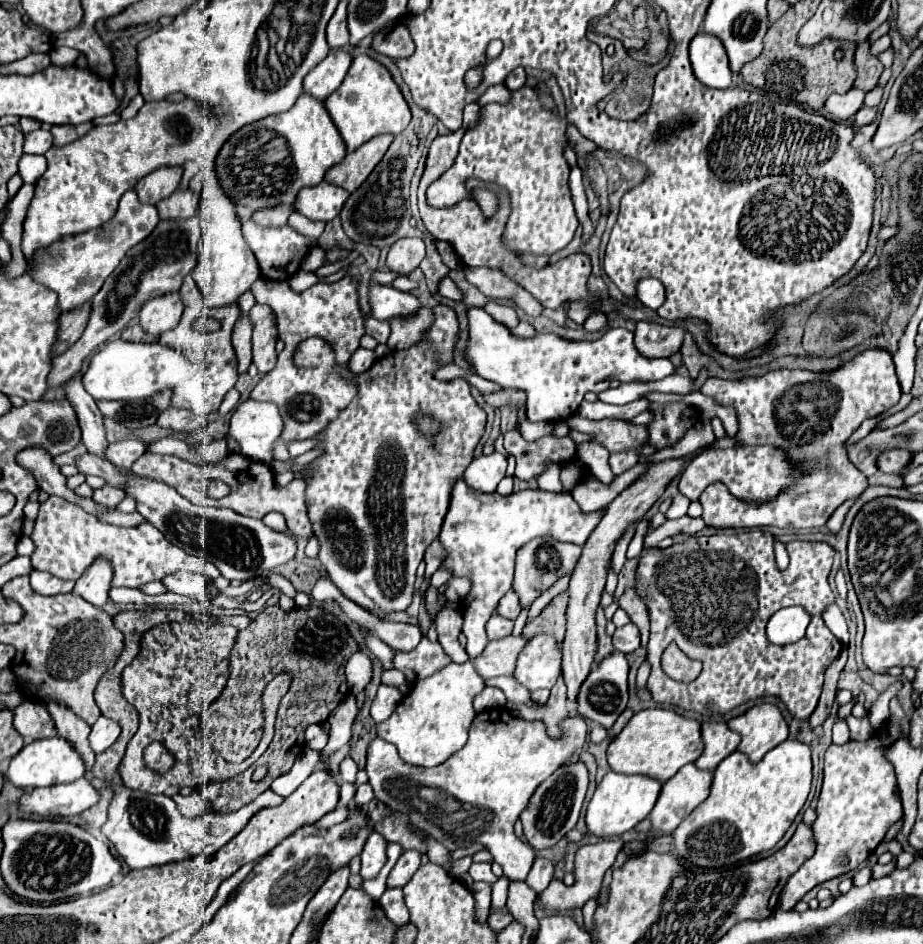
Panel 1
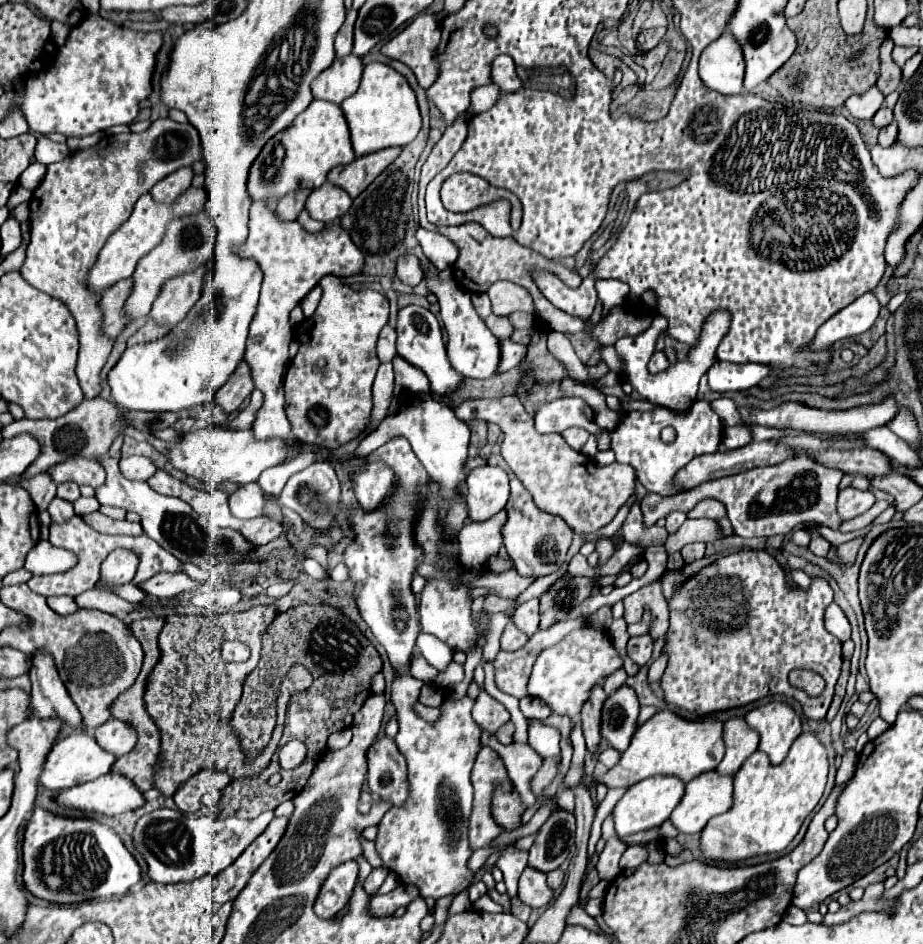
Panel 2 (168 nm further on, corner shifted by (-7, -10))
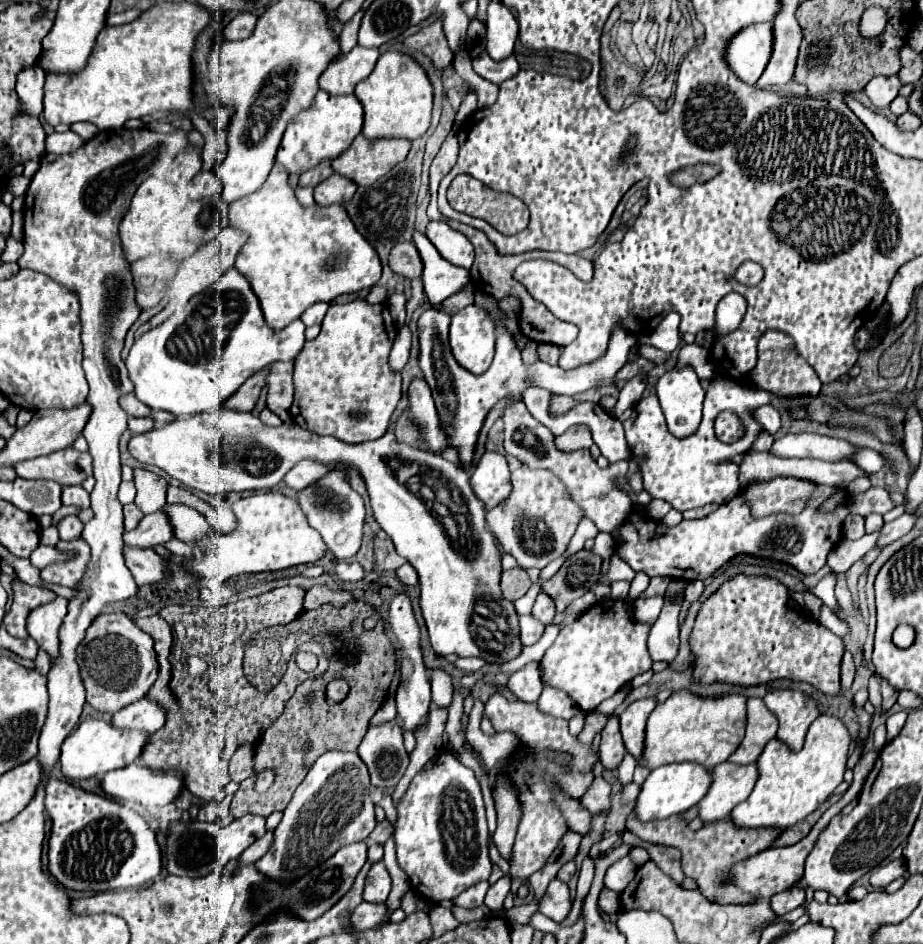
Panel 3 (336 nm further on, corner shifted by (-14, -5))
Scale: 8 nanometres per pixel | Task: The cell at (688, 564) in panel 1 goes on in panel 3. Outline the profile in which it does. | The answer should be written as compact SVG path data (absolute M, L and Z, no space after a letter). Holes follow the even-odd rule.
M738 573L726 579L708 599L702 601L700 611L690 633L690 653L694 659L692 677L700 683L730 683L730 685L764 685L776 679L804 681L824 695L840 693L840 663L844 655L842 637L834 635L822 623L806 615L802 607L790 605L788 587L768 575Z

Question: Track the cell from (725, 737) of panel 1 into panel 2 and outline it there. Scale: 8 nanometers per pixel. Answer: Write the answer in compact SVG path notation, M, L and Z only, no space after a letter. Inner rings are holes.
M731 718L725 722L723 740L727 754L717 766L717 772L733 776L741 768L741 764L757 750L759 736L757 732L753 732L753 728L749 728L749 724L745 724L745 718Z

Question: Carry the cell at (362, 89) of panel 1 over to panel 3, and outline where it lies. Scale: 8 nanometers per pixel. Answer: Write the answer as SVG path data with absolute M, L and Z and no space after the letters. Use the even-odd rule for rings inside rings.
M386 51L380 55L372 75L356 85L354 95L364 107L362 135L366 139L408 139L424 135L432 115L432 85L424 69L408 55Z

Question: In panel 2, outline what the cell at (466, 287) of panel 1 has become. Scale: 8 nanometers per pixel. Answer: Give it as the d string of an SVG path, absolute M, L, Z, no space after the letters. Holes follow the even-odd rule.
M490 314L485 320L488 328L499 339L509 338L514 330L512 324L506 317Z

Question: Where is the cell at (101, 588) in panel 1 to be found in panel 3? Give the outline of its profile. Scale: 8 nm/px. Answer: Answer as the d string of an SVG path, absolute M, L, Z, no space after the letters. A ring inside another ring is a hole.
M162 511L144 515L140 525L132 531L124 533L124 543L128 547L154 549L158 545L166 545L172 539L172 529L168 527L168 519L164 519Z

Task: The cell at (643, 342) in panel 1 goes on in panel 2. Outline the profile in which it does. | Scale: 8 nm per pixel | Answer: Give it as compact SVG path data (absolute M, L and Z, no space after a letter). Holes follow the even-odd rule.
M655 352L655 354L651 356L651 360L649 360L649 372L651 372L651 374L663 372L667 366L669 366L669 362L667 362L667 358L665 358L663 352Z

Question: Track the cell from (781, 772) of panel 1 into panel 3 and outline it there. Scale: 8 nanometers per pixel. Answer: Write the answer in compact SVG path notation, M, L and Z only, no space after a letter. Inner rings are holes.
M820 715L808 729L806 743L802 751L792 753L784 743L772 739L756 761L758 779L746 801L742 801L730 813L730 821L738 829L760 829L770 827L786 831L796 823L804 821L812 811L816 811L842 783L846 769L850 735L840 719L830 715Z

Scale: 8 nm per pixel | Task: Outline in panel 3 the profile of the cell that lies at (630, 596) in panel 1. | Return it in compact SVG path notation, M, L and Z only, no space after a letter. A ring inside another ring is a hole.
M652 577L648 589L640 597L654 597L654 595L664 595L670 579L668 577Z

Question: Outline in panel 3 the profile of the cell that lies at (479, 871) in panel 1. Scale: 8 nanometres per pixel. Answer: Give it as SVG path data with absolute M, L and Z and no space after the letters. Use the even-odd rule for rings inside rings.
M480 881L480 883L468 887L464 893L460 893L454 899L454 905L460 905L460 907L480 907L484 903L486 891L488 891L488 881Z

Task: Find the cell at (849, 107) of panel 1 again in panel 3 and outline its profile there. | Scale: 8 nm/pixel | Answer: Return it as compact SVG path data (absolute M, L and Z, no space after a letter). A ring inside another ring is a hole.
M896 75L892 77L876 77L872 79L866 87L864 87L864 93L868 95L868 99L878 107L878 109L884 109L888 107L896 95L898 95L898 89L900 89L900 81L896 79Z

